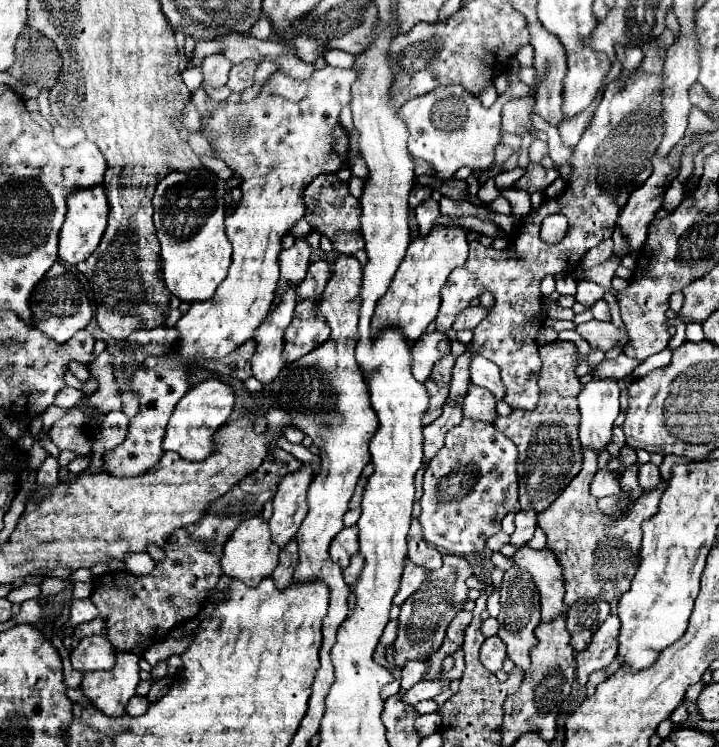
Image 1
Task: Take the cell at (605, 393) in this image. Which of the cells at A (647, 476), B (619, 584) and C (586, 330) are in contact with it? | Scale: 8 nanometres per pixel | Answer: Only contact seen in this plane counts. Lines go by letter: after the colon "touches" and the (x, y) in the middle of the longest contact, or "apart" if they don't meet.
A: apart
B: touches (590, 449)
C: apart

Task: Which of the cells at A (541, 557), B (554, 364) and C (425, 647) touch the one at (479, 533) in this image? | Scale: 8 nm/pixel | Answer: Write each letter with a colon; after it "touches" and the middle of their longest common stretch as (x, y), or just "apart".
A: apart
B: touches (517, 460)
C: touches (455, 554)

